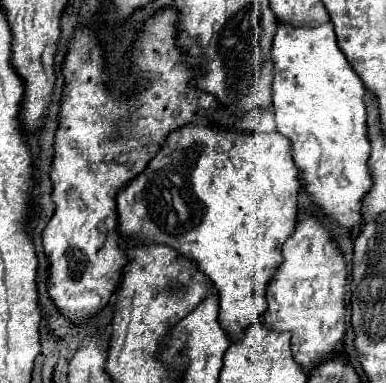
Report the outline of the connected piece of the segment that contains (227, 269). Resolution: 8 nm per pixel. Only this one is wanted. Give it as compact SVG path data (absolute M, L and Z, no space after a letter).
M199 122L173 132L147 170L117 194L117 214L125 236L139 238L139 242L173 246L185 258L199 264L199 270L203 270L217 288L219 324L225 328L229 340L237 342L249 326L261 322L267 310L267 286L283 264L281 246L297 224L299 188L299 170L293 164L291 142L283 134L225 132Z

